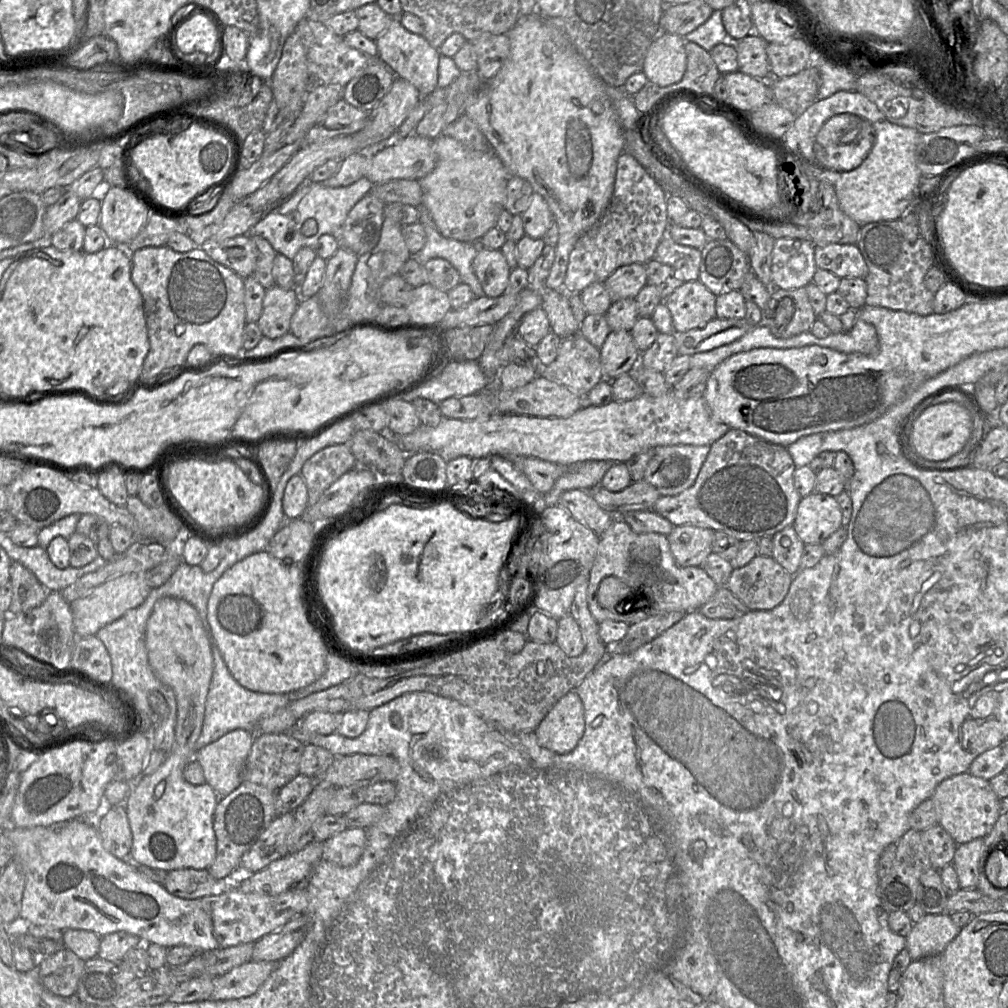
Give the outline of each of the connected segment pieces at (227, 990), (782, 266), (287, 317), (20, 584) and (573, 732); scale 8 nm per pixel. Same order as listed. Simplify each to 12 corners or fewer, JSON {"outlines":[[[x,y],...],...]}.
{"outlines":[[[250,961],[213,979],[211,1001],[254,995],[279,962]],[[775,239],[772,287],[812,282],[811,240]],[[297,287],[266,289],[256,322],[264,337],[279,338],[302,301]],[[11,563],[8,615],[40,606],[50,592],[29,569]],[[572,690],[535,729],[538,743],[567,754],[584,734]]]}

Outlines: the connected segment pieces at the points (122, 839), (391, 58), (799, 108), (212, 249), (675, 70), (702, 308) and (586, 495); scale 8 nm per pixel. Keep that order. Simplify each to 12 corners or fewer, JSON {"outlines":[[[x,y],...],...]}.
{"outlines":[[[112,805],[98,822],[106,851],[131,855],[132,832],[123,805]],[[398,17],[378,57],[421,96],[438,88],[439,49]],[[812,66],[766,79],[771,100],[801,115],[816,100],[820,75]],[[250,235],[201,246],[242,278],[253,275]],[[661,32],[642,72],[666,87],[681,80],[685,38]],[[699,280],[664,300],[674,332],[716,318],[716,297]],[[587,490],[563,492],[558,505],[597,536],[613,521]]]}

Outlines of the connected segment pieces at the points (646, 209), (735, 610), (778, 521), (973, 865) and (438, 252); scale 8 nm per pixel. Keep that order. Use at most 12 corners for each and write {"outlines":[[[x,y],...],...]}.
{"outlines":[[[617,160],[609,206],[575,243],[562,289],[646,264],[669,225],[666,191]],[[720,586],[699,612],[733,619],[750,611]],[[738,429],[653,511],[738,541],[792,526],[787,448]],[[983,838],[957,845],[960,889],[975,889]],[[425,208],[421,265],[447,260],[475,298],[486,296],[472,267],[479,245],[444,237]]]}

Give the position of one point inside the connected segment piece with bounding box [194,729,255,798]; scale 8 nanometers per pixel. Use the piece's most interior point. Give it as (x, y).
(222, 761)

